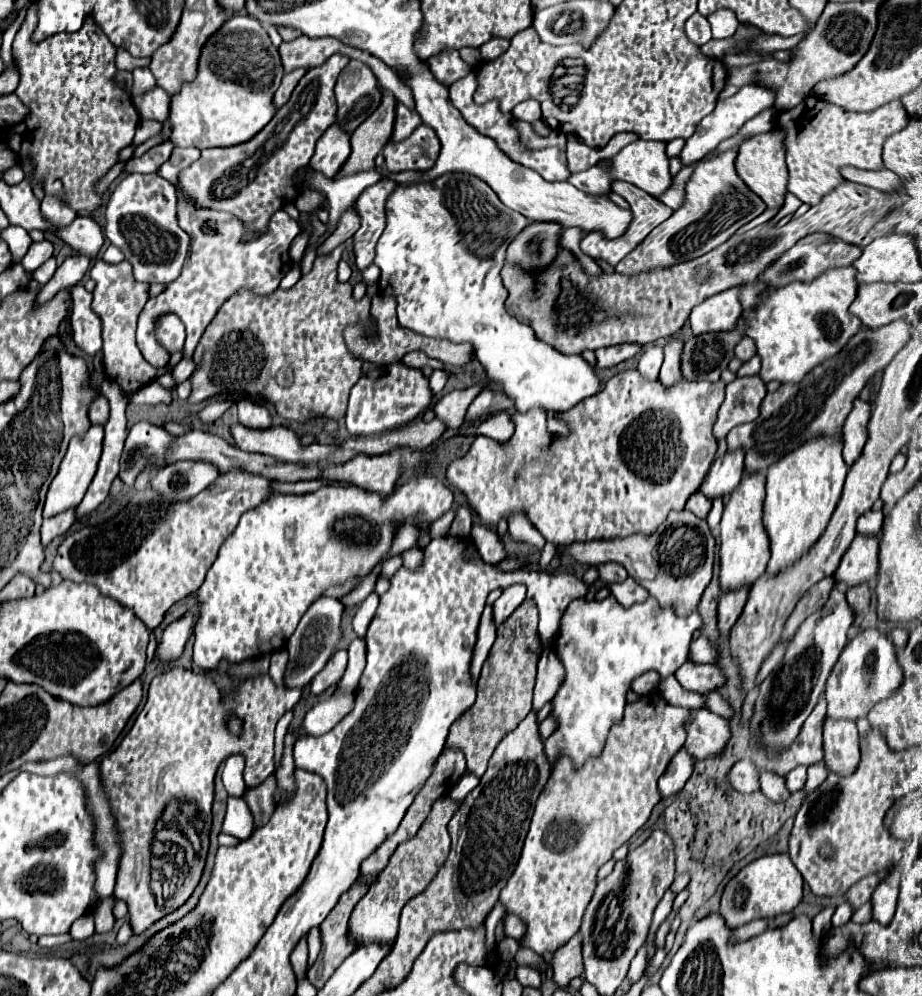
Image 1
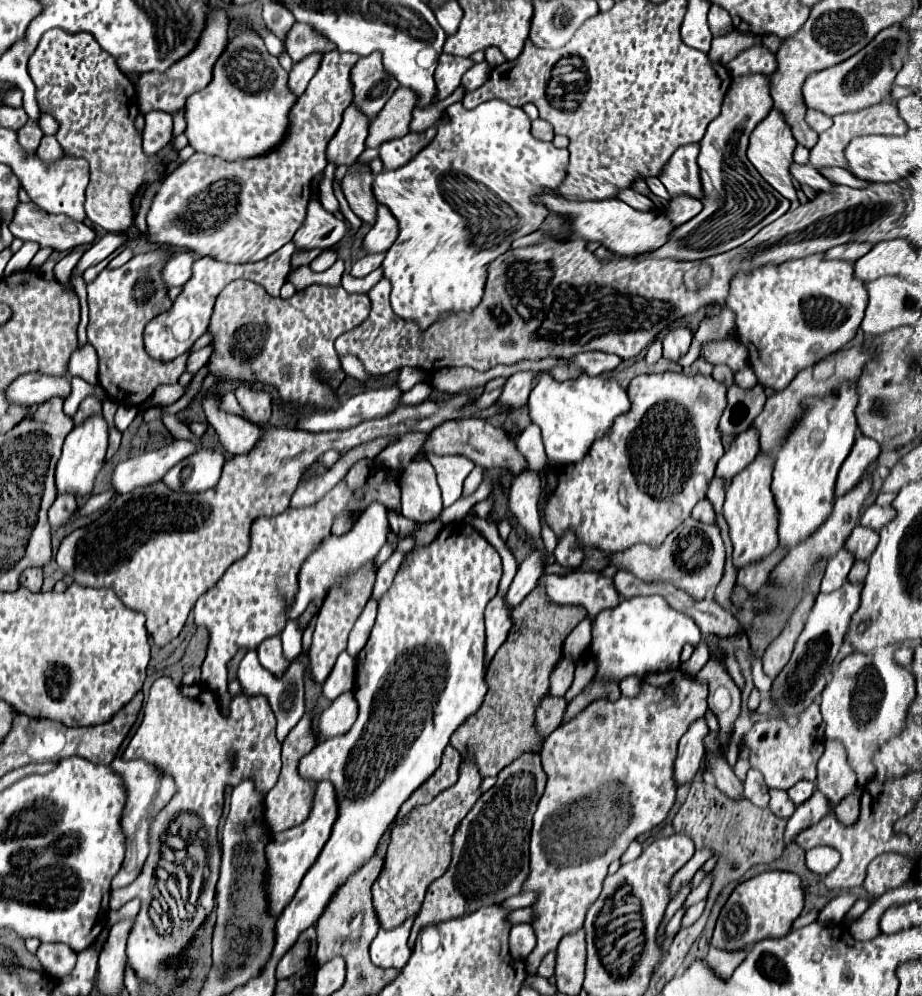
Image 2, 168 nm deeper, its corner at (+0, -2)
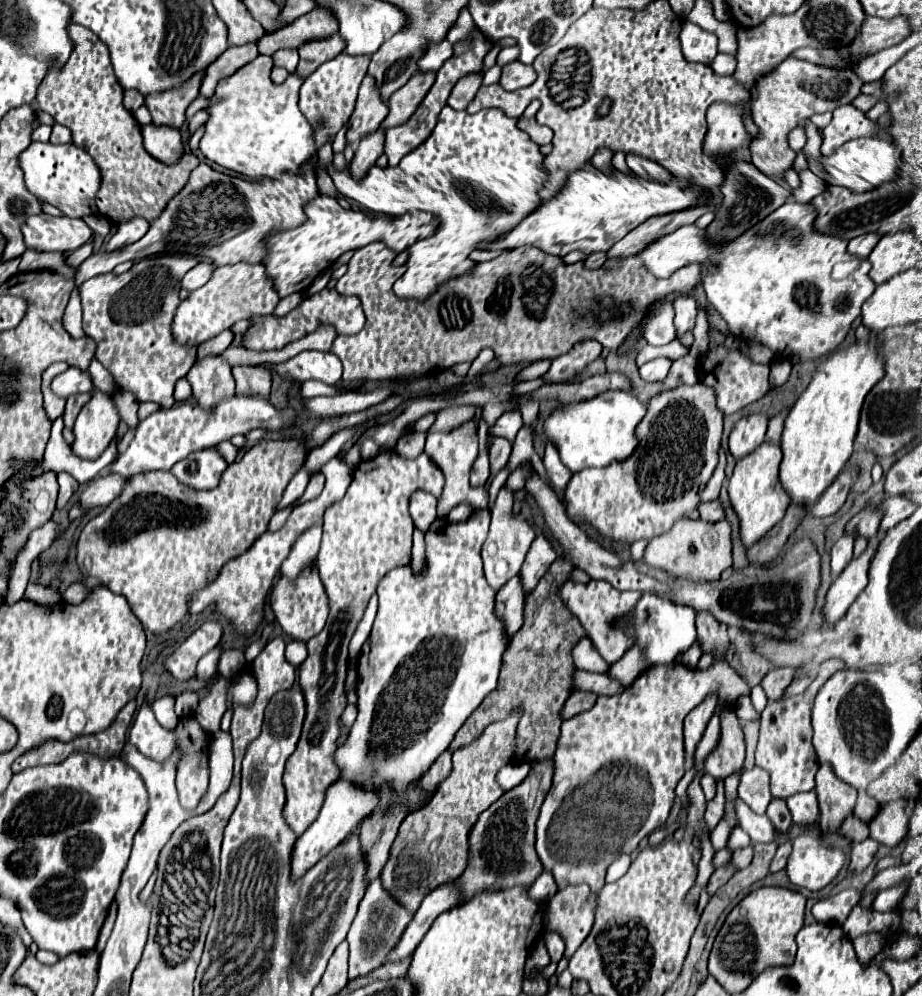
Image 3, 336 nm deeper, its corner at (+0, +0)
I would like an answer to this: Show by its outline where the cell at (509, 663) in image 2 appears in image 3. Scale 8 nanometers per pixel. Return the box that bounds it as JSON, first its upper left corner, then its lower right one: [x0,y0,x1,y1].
[449,557,587,763]

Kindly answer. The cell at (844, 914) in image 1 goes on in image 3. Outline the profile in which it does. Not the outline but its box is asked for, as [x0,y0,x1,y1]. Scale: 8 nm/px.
[871,883,905,911]

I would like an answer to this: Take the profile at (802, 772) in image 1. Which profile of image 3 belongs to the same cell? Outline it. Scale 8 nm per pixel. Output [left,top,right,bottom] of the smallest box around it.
[787,791,819,823]

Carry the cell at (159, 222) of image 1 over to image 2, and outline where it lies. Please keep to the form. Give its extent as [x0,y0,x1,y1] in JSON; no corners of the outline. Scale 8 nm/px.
[163,253,195,287]

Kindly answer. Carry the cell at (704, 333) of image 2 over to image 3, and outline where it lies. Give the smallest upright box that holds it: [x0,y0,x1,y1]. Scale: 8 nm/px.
[639,357,673,381]

